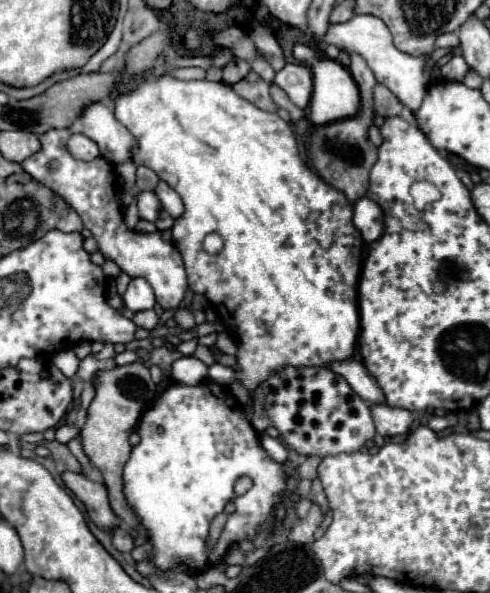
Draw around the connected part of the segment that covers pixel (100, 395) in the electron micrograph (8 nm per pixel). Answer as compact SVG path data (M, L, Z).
M134 362L128 366L116 366L112 370L104 370L98 372L90 384L96 390L96 396L88 408L88 416L84 426L80 428L80 436L78 440L82 442L84 454L90 458L90 462L100 470L100 474L104 476L104 486L108 490L108 498L110 498L110 506L114 510L114 514L118 516L118 520L122 522L122 526L128 528L136 528L140 532L140 540L144 540L144 530L140 528L140 522L136 518L136 514L132 512L132 508L128 506L128 502L124 500L122 494L122 468L130 456L130 444L128 438L134 432L140 414L154 404L158 388L156 384L150 380L150 372L148 366L142 362Z

